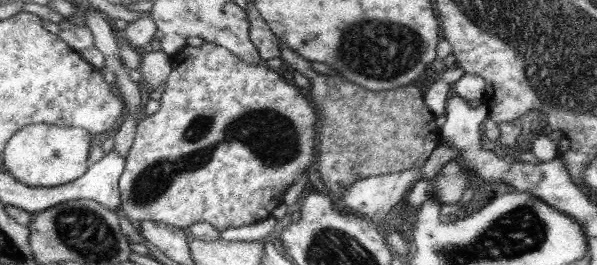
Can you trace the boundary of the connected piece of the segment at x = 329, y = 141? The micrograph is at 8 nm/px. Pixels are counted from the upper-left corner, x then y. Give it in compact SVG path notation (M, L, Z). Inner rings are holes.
M280 41L280 59L292 66L294 70L308 78L310 81L310 96L316 105L317 113L320 115L320 142L318 149L318 172L324 180L332 197L342 196L348 185L356 180L366 178L370 175L387 175L412 168L412 166L423 167L424 162L438 147L442 141L440 129L436 126L435 117L423 104L423 92L412 85L405 85L390 91L365 90L359 85L349 82L345 77L334 76L334 74L318 74L312 69L311 61L302 58L294 50Z

